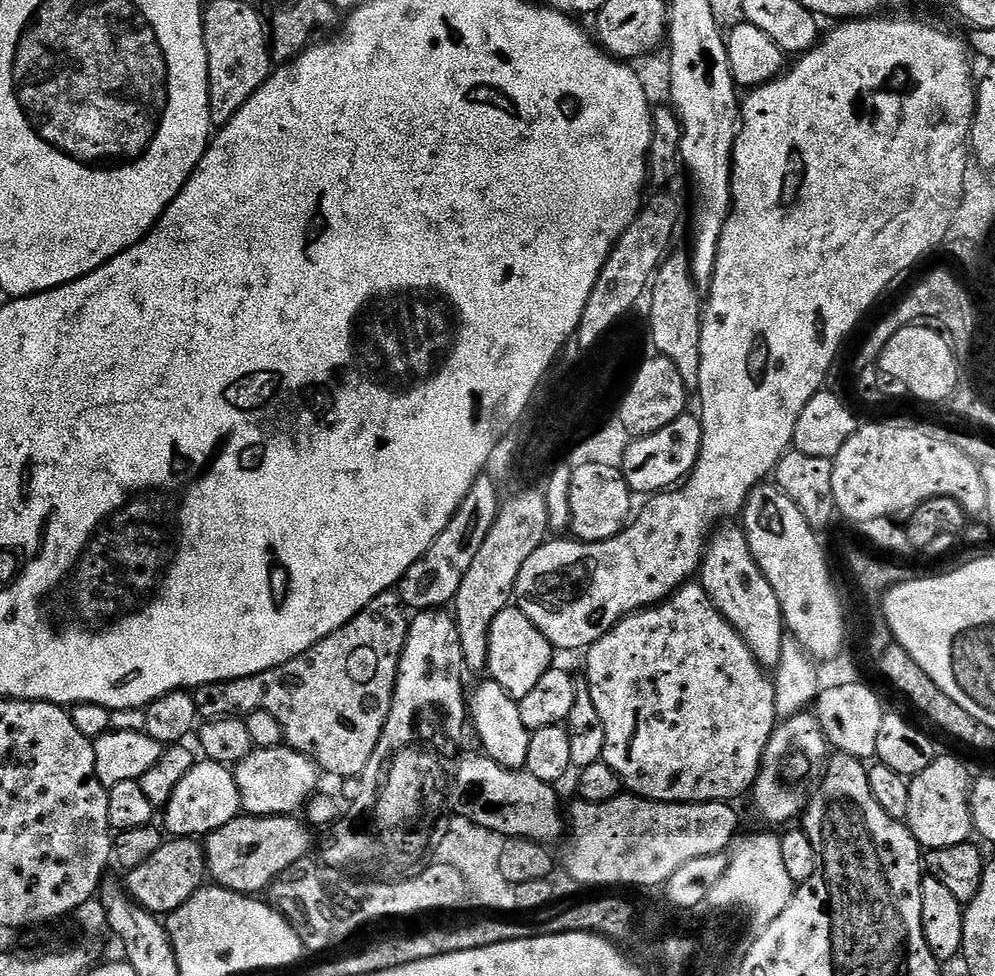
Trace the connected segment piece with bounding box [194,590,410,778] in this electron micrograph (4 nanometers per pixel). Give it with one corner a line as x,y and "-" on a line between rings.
389,590
378,594
378,598
369,602
350,622
346,622
346,626
334,630
334,634
318,641
313,648
290,662
262,674
204,684
195,689
200,720
223,720
226,716
247,718
254,710
266,710
266,714
274,714
274,718
278,718
284,744
303,756
309,756
321,773
359,777
360,772
366,770
366,762
370,762
370,754
374,754
374,746
378,746
378,738
382,738
382,726
386,726
386,718
390,714
390,702
409,619
399,591

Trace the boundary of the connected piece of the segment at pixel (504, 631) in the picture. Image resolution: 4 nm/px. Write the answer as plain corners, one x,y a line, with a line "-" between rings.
506,607
502,614
498,614
498,618
494,618
494,626
490,626
488,639
486,672
491,679
498,682
498,686
502,686
502,690
506,690
506,694
510,694
518,702
526,698
526,694
530,694
530,689
542,679
542,674
546,674
546,670
553,667
552,655
554,649
551,642
536,629
534,622
530,622
530,618
526,618
526,614
519,608

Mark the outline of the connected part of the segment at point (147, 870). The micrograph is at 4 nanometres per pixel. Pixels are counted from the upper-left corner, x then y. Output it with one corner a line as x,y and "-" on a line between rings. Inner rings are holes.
192,838
165,839
158,851
142,866
127,873
126,891
148,912
171,914
178,910
197,892
206,880
204,849

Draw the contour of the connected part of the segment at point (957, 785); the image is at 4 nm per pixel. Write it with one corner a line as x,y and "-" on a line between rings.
937,755
935,760
922,770
922,774
910,780
910,810
907,826
920,843
921,849
945,848
967,844
973,839
972,785
968,780
968,768
952,756

